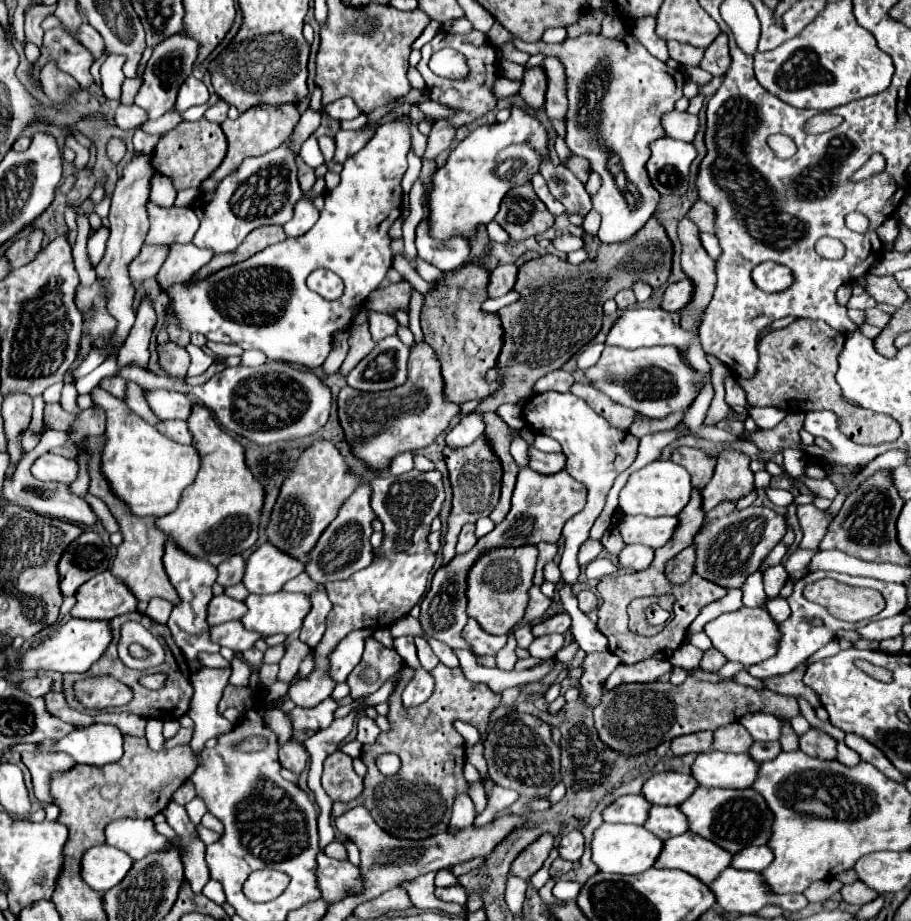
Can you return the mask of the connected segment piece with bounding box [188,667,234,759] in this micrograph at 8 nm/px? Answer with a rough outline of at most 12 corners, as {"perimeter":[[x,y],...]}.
{"perimeter":[[230,669],[192,673],[190,747],[198,759],[208,739],[234,727],[218,713]]}

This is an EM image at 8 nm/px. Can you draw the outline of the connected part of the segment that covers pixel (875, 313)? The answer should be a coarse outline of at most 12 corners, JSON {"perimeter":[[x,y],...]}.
{"perimeter":[[877,308],[866,311],[866,322],[885,328],[891,315]]}

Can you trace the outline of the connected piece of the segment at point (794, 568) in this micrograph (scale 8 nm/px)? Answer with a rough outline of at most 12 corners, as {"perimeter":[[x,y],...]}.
{"perimeter":[[796,549],[784,563],[788,581],[806,575],[814,551]]}

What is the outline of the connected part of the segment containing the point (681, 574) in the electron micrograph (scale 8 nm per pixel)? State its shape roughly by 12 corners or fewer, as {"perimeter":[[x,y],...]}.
{"perimeter":[[694,547],[666,563],[666,577],[682,585],[692,577]]}

